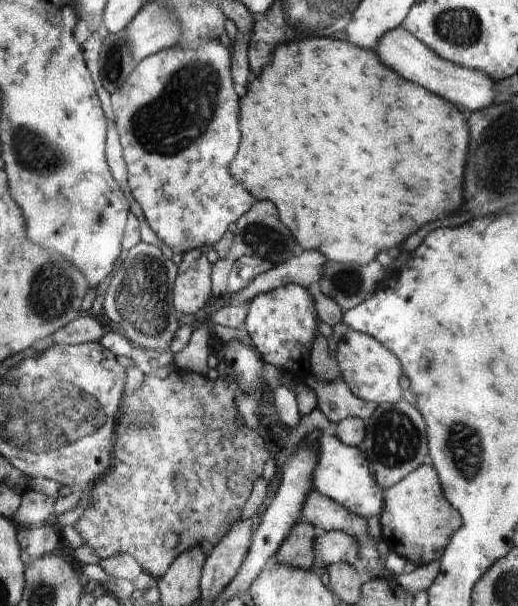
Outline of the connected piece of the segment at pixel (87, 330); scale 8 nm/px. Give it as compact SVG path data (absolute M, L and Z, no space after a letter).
M87 312L83 317L70 321L69 324L52 336L55 344L84 344L98 342L105 333L99 321L93 316L93 312Z

